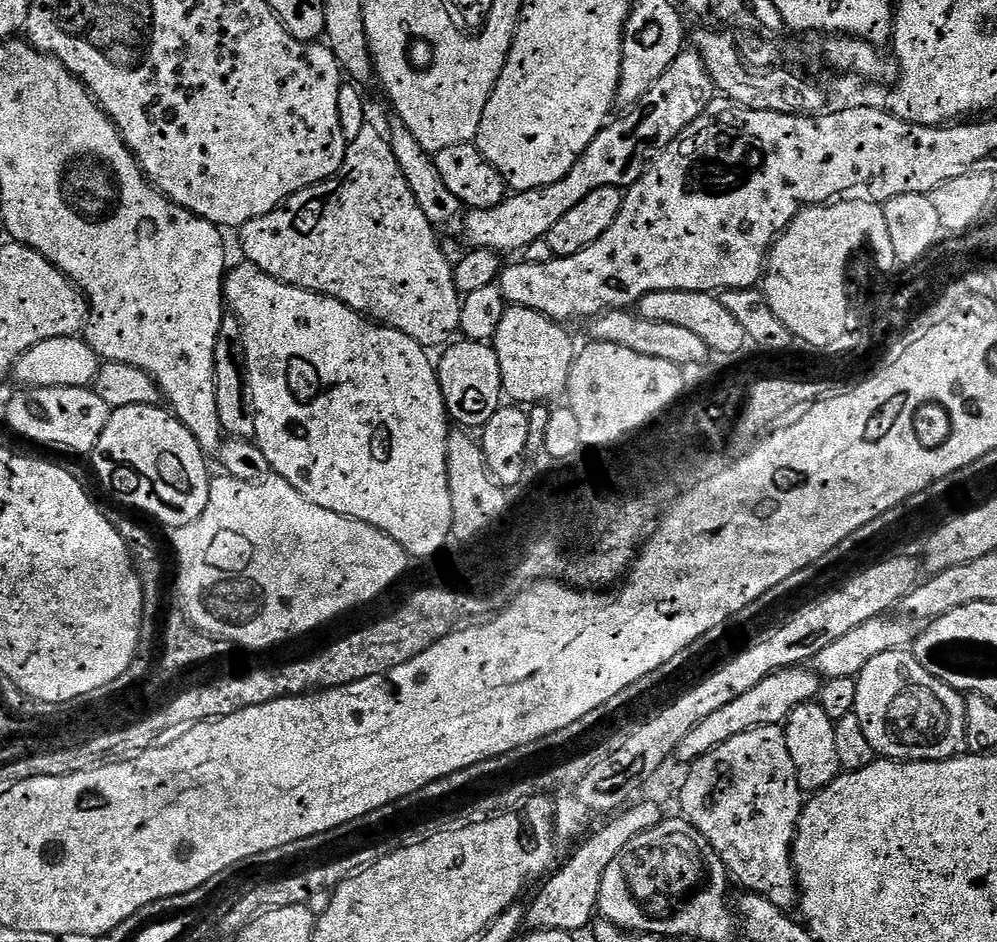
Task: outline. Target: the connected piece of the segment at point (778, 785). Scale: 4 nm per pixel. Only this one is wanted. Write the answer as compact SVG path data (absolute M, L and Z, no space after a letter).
M778 724L751 728L730 742L722 742L710 754L691 761L688 777L680 788L680 808L683 819L689 820L714 846L720 861L729 873L748 892L764 896L774 906L785 910L797 907L800 885L796 878L796 866L792 862L792 846L796 842L796 829L804 813L805 793L794 770L794 758L790 758L790 746L786 746L786 734Z

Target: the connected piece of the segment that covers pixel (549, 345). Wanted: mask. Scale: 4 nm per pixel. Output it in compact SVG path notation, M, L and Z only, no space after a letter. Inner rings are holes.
M505 307L502 326L498 326L494 347L498 354L498 362L502 366L504 379L504 395L509 401L520 406L535 406L552 402L555 396L563 397L568 390L568 379L572 373L572 363L578 355L578 344L572 341L563 323L557 322L551 316L544 316L529 308Z

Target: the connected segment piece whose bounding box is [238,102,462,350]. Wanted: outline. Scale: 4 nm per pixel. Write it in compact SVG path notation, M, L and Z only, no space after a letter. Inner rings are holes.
M375 102L369 103L366 118L368 120L362 126L362 134L358 134L358 138L350 141L348 153L344 155L344 164L331 180L323 180L321 184L315 184L312 188L302 190L297 196L290 197L287 204L281 204L279 208L262 218L254 218L250 222L246 222L244 227L239 229L240 248L244 251L243 259L247 263L258 266L275 280L281 280L290 286L298 286L302 290L329 296L367 316L373 322L397 328L398 331L405 332L410 338L417 340L426 350L433 350L432 348L440 350L453 343L454 337L460 332L462 293L456 289L454 264L451 259L448 261L447 254L440 249L440 240L436 237L437 229L426 218L426 214L422 214L422 206L414 198L414 194L410 190L410 182L406 182L406 174L402 170L402 166L398 166L398 158L394 158L390 120L389 117L384 117L383 106L375 104Z

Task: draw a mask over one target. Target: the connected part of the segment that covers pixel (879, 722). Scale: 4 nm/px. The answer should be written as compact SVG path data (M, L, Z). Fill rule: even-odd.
M911 651L878 654L856 677L856 685L856 717L881 757L901 762L950 760L967 749L965 697L934 678Z

